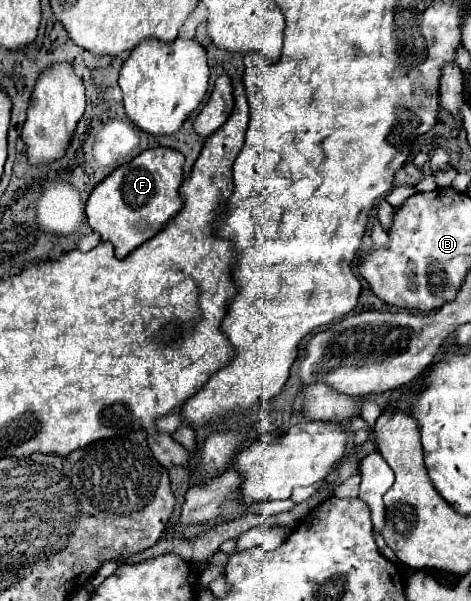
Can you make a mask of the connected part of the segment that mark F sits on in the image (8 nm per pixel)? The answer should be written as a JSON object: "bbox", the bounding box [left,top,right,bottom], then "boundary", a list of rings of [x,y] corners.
{"bbox":[86,148,184,258],"boundary":[[[170,148],[144,150],[132,162],[118,166],[106,180],[102,180],[92,190],[92,194],[90,194],[88,202],[86,202],[88,224],[90,224],[90,228],[94,232],[98,232],[102,236],[104,242],[110,242],[114,246],[116,258],[124,258],[134,248],[138,248],[140,244],[144,244],[146,240],[150,240],[180,210],[182,198],[180,198],[178,188],[180,188],[180,184],[184,180],[182,166],[184,166],[184,156],[180,152],[176,152],[176,150],[170,150]]]}

